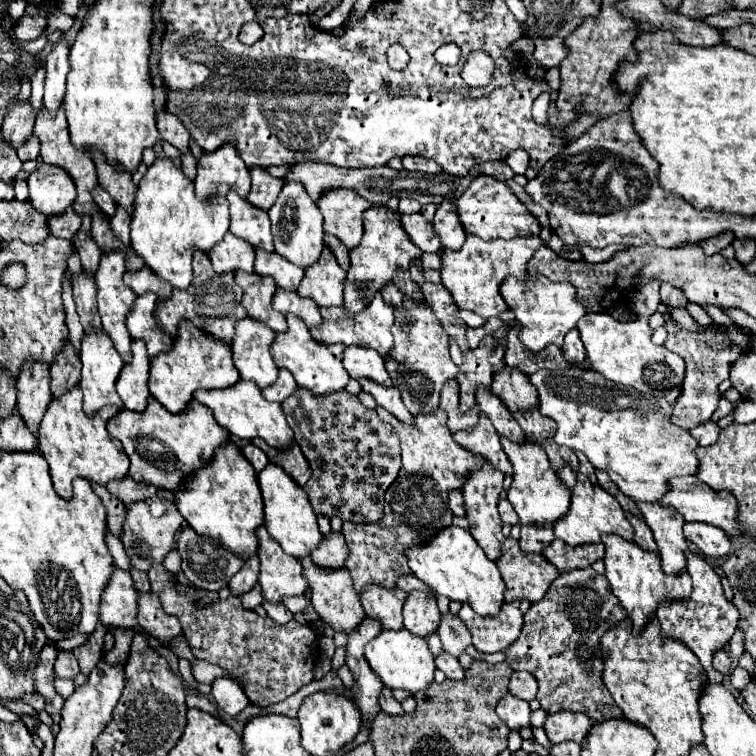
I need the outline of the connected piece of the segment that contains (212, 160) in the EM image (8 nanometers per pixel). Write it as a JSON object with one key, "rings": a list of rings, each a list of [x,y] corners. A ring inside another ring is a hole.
{"rings":[[[224,145],[212,155],[202,155],[194,185],[198,199],[210,199],[218,195],[226,197],[232,189],[246,199],[250,193],[250,169],[236,155],[232,145]]]}

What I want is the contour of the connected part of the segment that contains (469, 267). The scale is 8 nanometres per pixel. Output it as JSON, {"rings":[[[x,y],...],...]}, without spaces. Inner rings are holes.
{"rings":[[[468,235],[460,251],[442,251],[444,271],[442,283],[450,291],[454,303],[460,309],[474,311],[482,319],[498,317],[508,311],[506,301],[500,295],[500,285],[506,277],[516,277],[518,281],[528,279],[527,263],[532,259],[538,247],[546,245],[540,237],[518,237],[512,241],[482,241],[474,235]]]}

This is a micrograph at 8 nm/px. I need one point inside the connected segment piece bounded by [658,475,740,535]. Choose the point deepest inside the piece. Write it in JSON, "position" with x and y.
{"position":[695,500]}

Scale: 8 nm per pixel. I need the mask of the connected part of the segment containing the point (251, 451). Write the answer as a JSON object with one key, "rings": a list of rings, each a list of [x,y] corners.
{"rings":[[[246,445],[246,447],[242,449],[242,453],[244,453],[244,457],[248,459],[248,463],[254,467],[256,473],[260,473],[260,471],[268,465],[268,457],[266,457],[258,447],[254,447],[254,445]]]}

